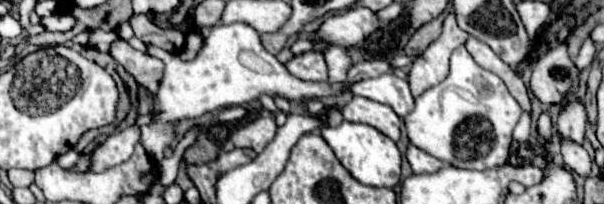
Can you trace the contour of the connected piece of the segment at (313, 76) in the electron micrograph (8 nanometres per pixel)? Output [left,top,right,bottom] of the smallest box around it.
[286,52,328,82]

